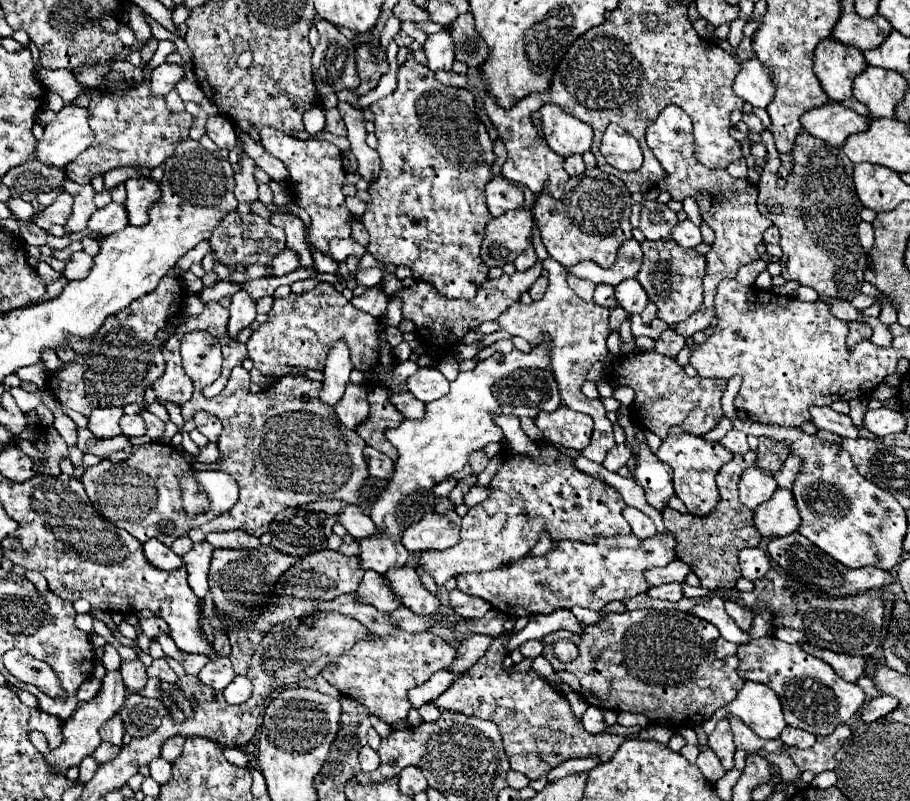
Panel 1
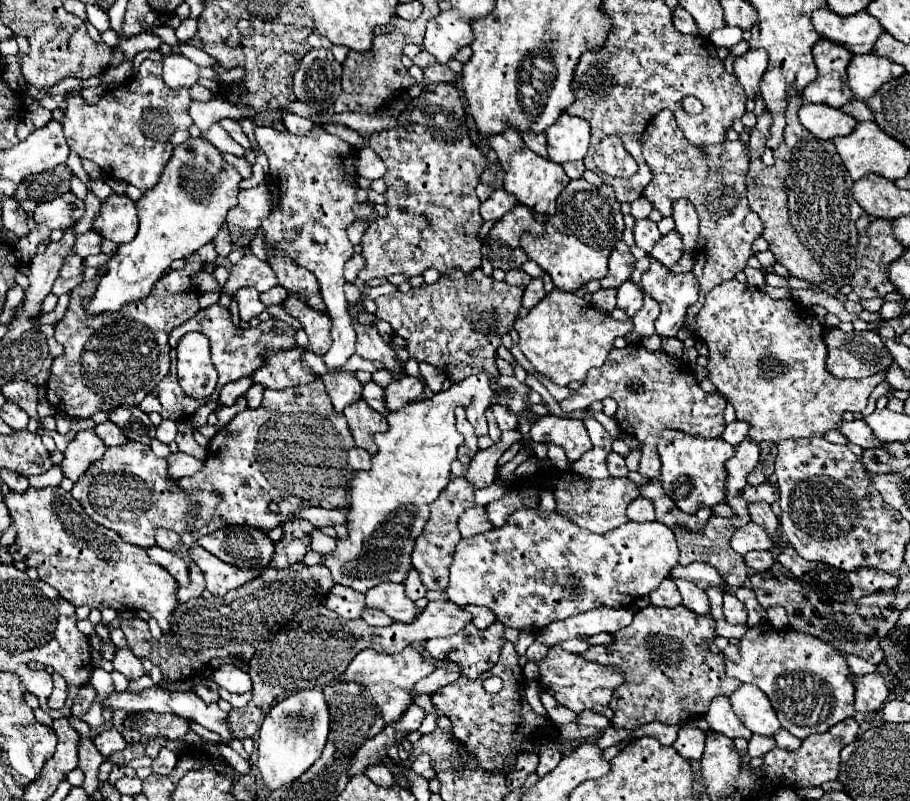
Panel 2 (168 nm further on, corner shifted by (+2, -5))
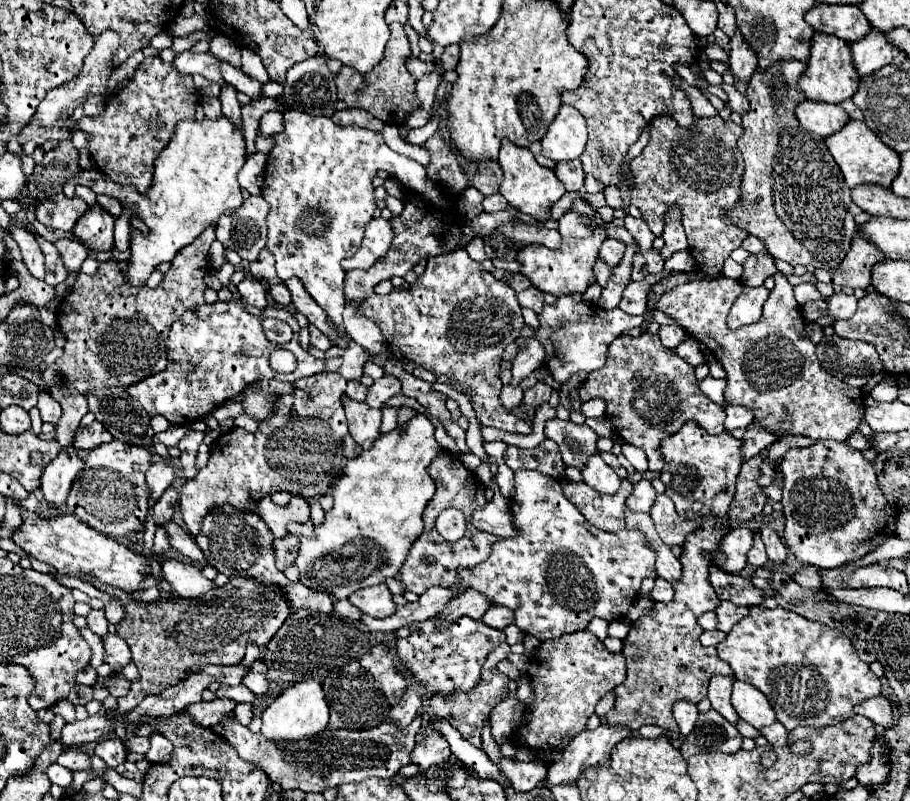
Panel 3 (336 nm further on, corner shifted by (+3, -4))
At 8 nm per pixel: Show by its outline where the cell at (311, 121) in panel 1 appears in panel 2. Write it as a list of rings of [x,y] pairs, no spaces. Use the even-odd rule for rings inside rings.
[[[286,113],[282,117],[282,123],[286,127],[286,131],[294,133],[294,135],[304,135],[304,133],[310,133],[310,129],[314,127],[314,123],[306,117],[300,117],[300,115],[292,115],[292,113]]]

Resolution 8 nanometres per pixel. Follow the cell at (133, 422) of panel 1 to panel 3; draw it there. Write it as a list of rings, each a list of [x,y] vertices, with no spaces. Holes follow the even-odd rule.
[[[95,420],[91,426],[85,426],[79,436],[73,438],[73,444],[77,444],[77,448],[81,448],[81,450],[91,450],[91,448],[97,448],[99,444],[105,444],[111,440],[113,440],[113,436],[105,430],[105,426]]]

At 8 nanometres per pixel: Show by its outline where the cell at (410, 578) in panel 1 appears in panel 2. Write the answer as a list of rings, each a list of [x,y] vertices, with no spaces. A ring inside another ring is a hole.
[[[380,583],[366,591],[366,607],[384,611],[398,623],[410,623],[416,617],[414,601],[404,595],[402,583]]]

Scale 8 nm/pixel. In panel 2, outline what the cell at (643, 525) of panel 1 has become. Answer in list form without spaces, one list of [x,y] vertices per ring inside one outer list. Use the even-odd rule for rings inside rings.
[[[638,497],[632,505],[628,505],[628,519],[636,523],[654,521],[654,505],[646,497]]]

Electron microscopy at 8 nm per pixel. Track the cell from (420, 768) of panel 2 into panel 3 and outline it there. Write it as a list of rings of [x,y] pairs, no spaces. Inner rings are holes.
[[[429,724],[427,730],[425,730],[425,736],[427,740],[423,744],[415,744],[415,750],[411,752],[411,760],[413,764],[419,768],[419,770],[427,770],[429,766],[437,764],[445,764],[445,760],[451,756],[451,750],[449,750],[449,744],[445,742],[443,736],[439,736],[433,726]]]

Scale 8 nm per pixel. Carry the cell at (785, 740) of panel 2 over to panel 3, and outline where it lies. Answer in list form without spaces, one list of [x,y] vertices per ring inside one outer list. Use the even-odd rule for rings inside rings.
[[[779,722],[771,724],[769,728],[763,728],[761,734],[763,734],[763,736],[767,738],[767,742],[769,742],[771,746],[775,746],[775,748],[787,746],[787,736],[789,736],[789,732],[787,732],[787,730],[783,728],[783,724],[779,724]]]

